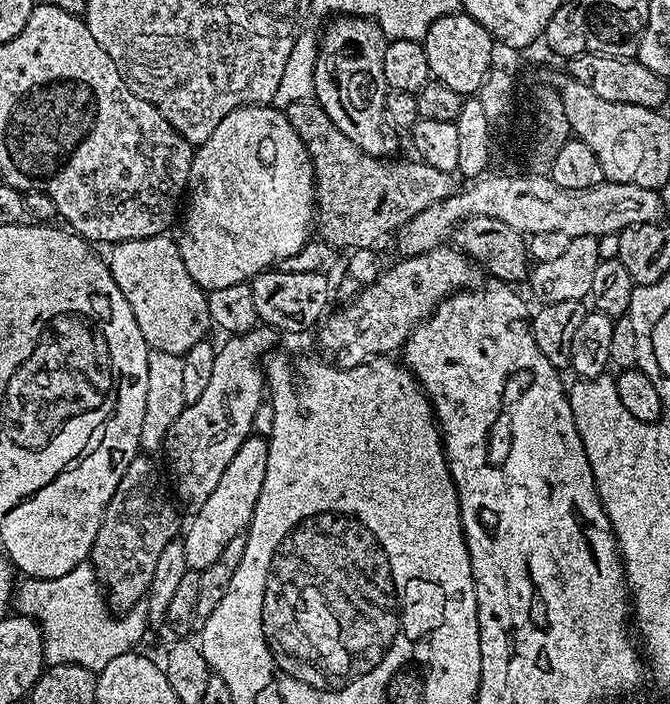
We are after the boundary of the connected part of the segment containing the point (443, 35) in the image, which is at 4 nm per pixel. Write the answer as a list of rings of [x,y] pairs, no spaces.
[[[457,14],[438,18],[438,22],[434,22],[434,26],[430,26],[430,30],[424,35],[422,43],[433,77],[450,86],[450,90],[458,90],[461,94],[479,93],[494,67],[494,38],[473,16]]]

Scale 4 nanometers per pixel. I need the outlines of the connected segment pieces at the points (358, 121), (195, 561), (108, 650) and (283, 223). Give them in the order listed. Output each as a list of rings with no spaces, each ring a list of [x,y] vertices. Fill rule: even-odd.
[[[365,16],[335,17],[336,24],[322,36],[316,54],[314,100],[330,114],[330,122],[366,154],[377,158],[397,155],[400,140],[397,128],[386,118],[388,83],[382,74],[382,58],[386,37],[375,21]]]
[[[253,434],[242,442],[242,446],[238,446],[234,458],[230,458],[226,465],[222,478],[218,478],[218,486],[214,486],[210,498],[203,500],[195,509],[196,517],[183,533],[189,569],[203,570],[210,566],[210,562],[218,559],[218,554],[226,550],[226,546],[233,538],[247,533],[258,502],[258,494],[262,490],[262,482],[266,482],[267,457],[268,441],[263,435],[260,437],[259,434]]]
[[[91,563],[79,564],[64,575],[39,581],[35,586],[36,618],[43,638],[44,661],[49,667],[72,664],[98,674],[109,667],[111,659],[133,651],[147,633],[147,607],[139,604],[121,616],[114,615]]]
[[[249,106],[226,114],[226,118],[222,118],[222,122],[218,122],[218,130],[214,130],[214,134],[210,134],[210,138],[206,138],[206,142],[193,151],[192,165],[190,166],[190,187],[186,192],[187,200],[189,199],[188,209],[185,212],[183,209],[182,212],[184,229],[181,230],[180,236],[178,235],[178,243],[182,262],[197,286],[208,292],[213,292],[214,290],[222,290],[222,286],[234,286],[251,281],[253,276],[265,271],[266,258],[270,258],[273,254],[283,257],[285,251],[296,254],[310,240],[310,229],[314,224],[314,177],[310,153],[304,149],[304,143],[298,138],[294,126],[290,126],[287,115],[283,111],[272,106]]]

